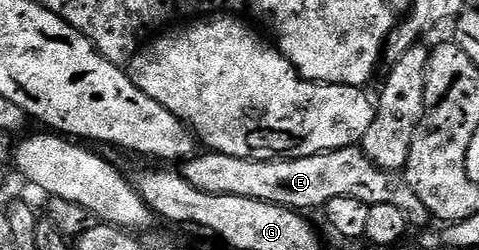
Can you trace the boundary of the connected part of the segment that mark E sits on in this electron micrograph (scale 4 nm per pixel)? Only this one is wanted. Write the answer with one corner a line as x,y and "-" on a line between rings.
357,144
315,156
278,158
275,162
247,160
216,152
203,154
184,163
183,176
195,188
211,192
211,196
247,196
251,200
263,200
267,204
286,206
289,210
302,212
310,212
316,206
317,209
323,208
339,196
351,196
355,200
363,200
363,204
369,207
375,204
395,204
395,208
403,208
403,212
409,214
410,223
414,227
431,222
429,210
423,200
411,192
404,177
373,163

